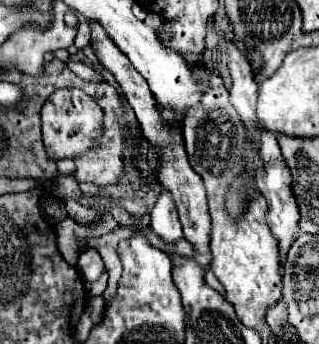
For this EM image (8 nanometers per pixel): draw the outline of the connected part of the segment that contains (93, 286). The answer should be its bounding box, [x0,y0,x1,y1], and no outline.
[85,270,107,296]

